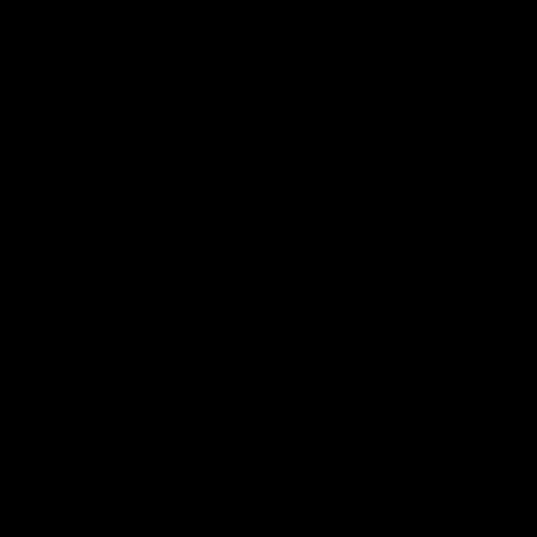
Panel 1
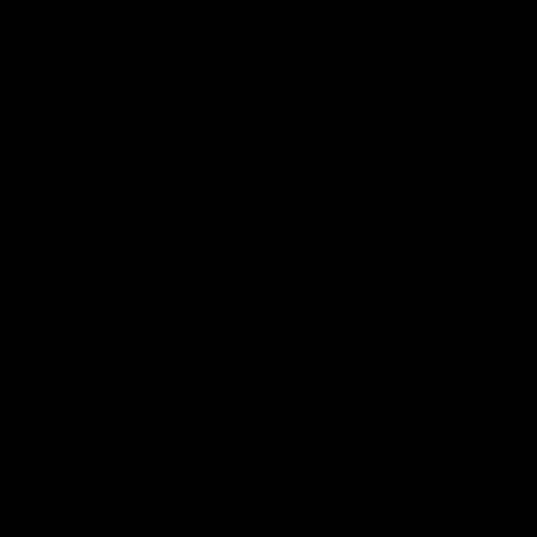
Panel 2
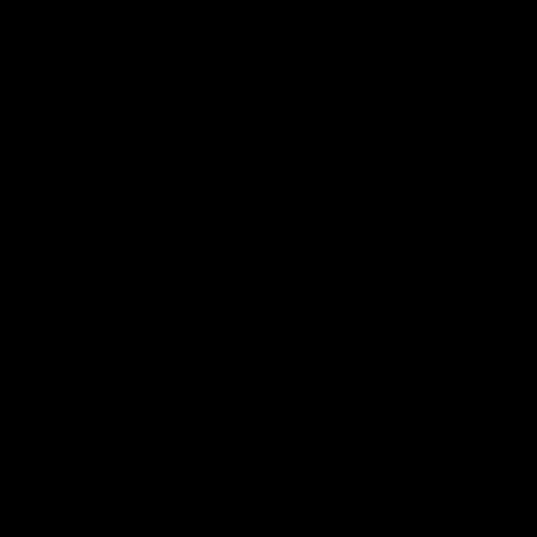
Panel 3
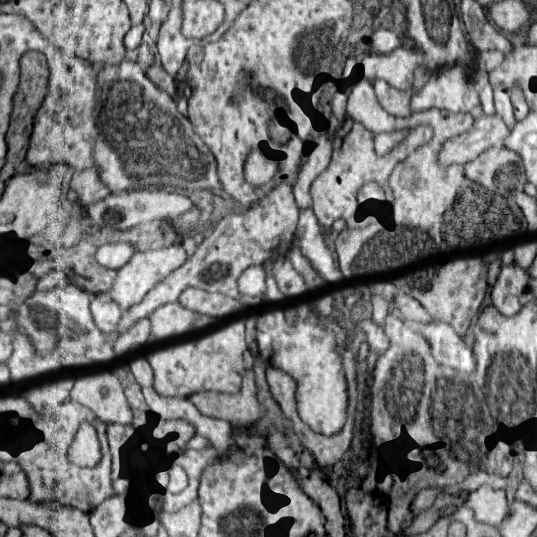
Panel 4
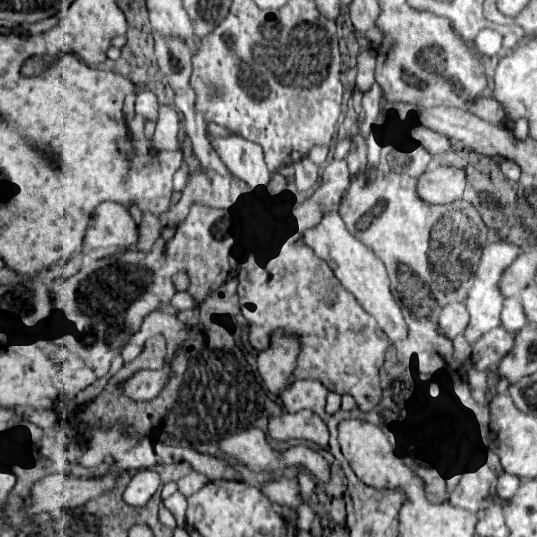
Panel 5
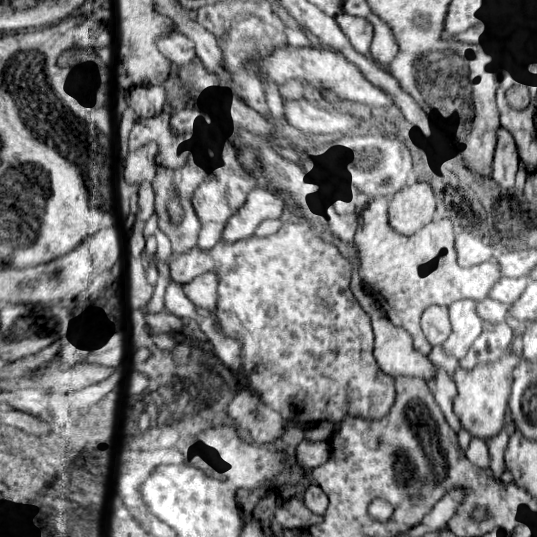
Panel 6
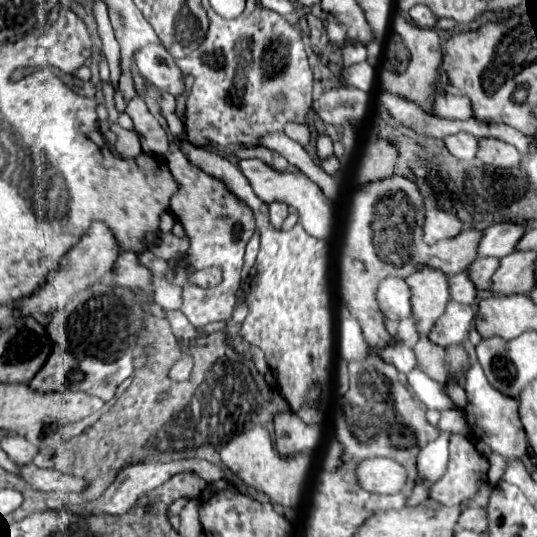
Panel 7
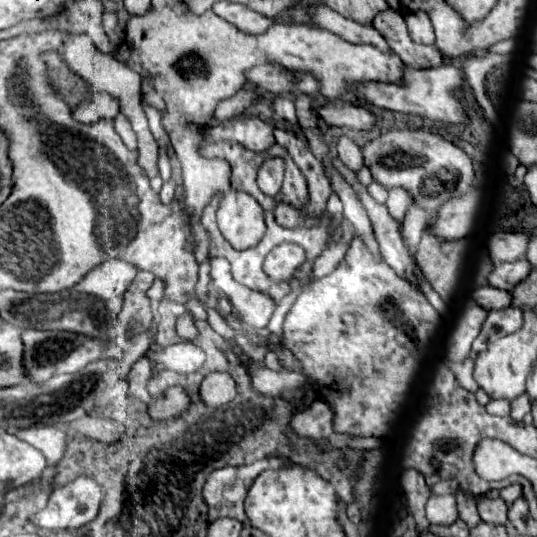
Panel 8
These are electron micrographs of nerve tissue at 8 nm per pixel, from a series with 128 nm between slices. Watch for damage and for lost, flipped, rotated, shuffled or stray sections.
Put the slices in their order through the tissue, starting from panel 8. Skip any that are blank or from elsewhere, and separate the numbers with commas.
8, 6, 7, 5, 4

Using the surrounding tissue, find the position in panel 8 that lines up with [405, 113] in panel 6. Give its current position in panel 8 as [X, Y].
[469, 112]

